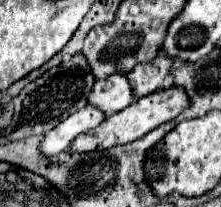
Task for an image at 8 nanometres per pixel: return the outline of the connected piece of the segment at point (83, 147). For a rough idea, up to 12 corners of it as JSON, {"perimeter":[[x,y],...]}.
{"perimeter":[[183,88],[143,96],[77,136],[71,152],[133,142],[173,120]]}

